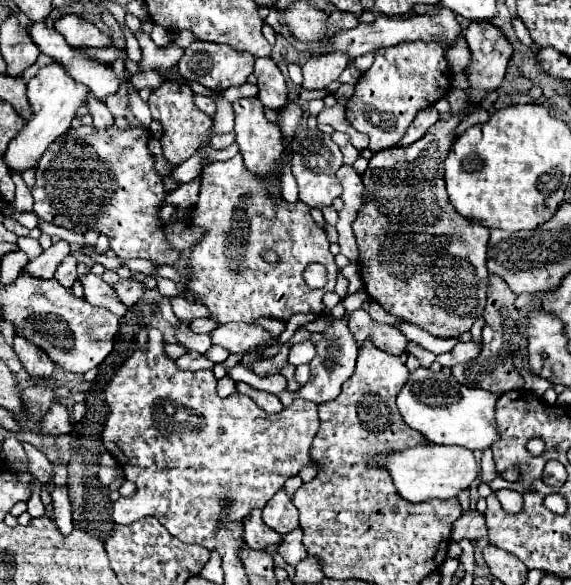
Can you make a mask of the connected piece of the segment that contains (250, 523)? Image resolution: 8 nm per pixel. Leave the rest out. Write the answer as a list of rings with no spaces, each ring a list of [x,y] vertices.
[[[251,511],[245,519],[245,541],[249,547],[253,549],[267,549],[269,545],[277,545],[281,543],[281,535],[277,535],[277,531],[273,531],[271,527],[265,527],[263,519],[261,519],[261,511]]]

